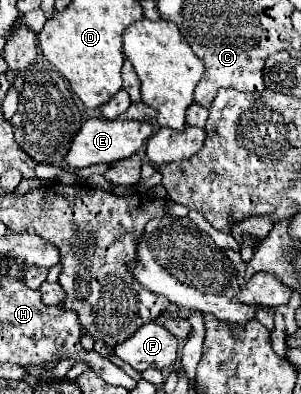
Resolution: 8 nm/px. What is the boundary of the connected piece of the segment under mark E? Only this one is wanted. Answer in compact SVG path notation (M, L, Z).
M92 117L82 125L78 135L72 139L72 145L64 157L64 163L76 169L76 167L90 167L94 163L122 161L126 157L132 157L150 135L152 135L152 125L144 121L120 121L120 119L106 121L106 119Z

